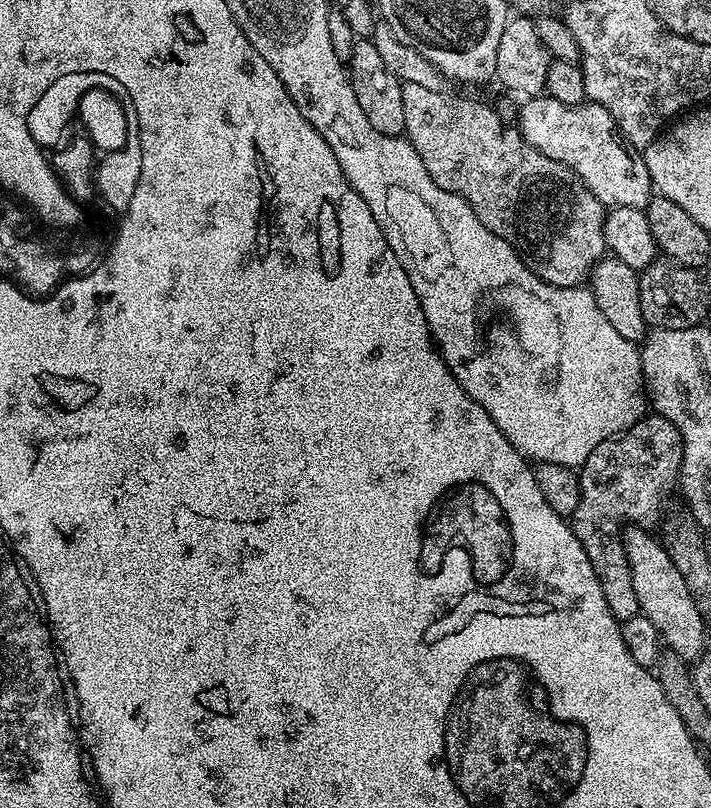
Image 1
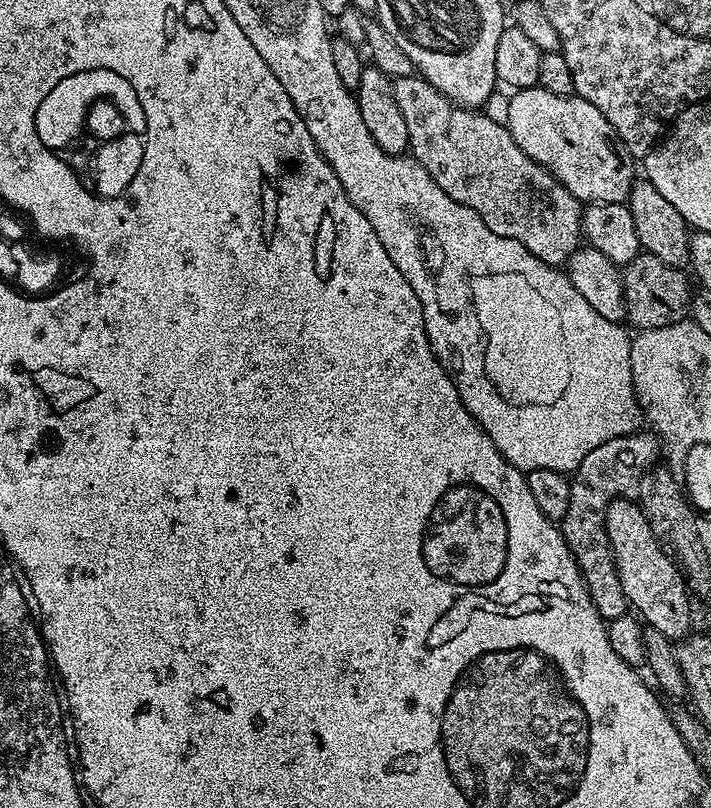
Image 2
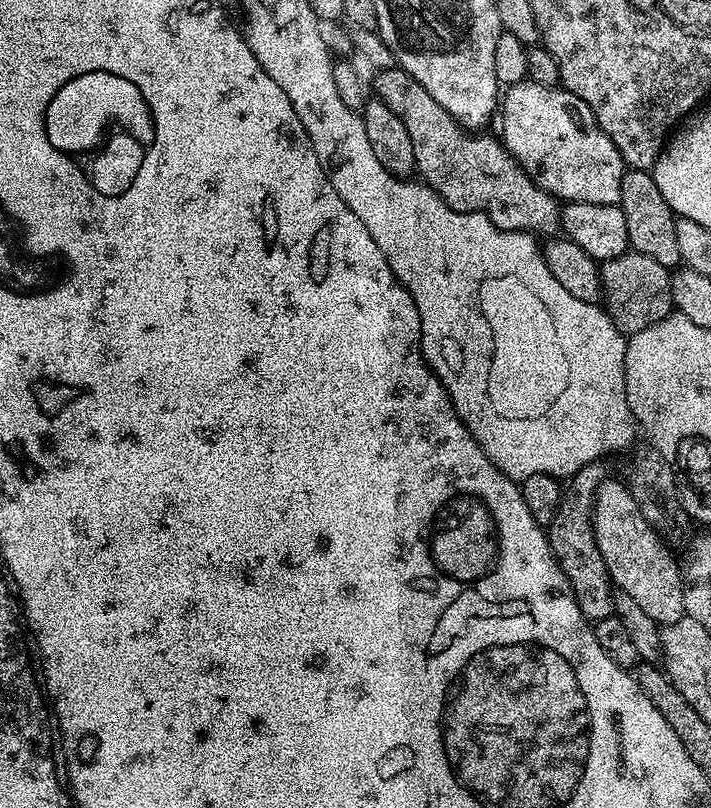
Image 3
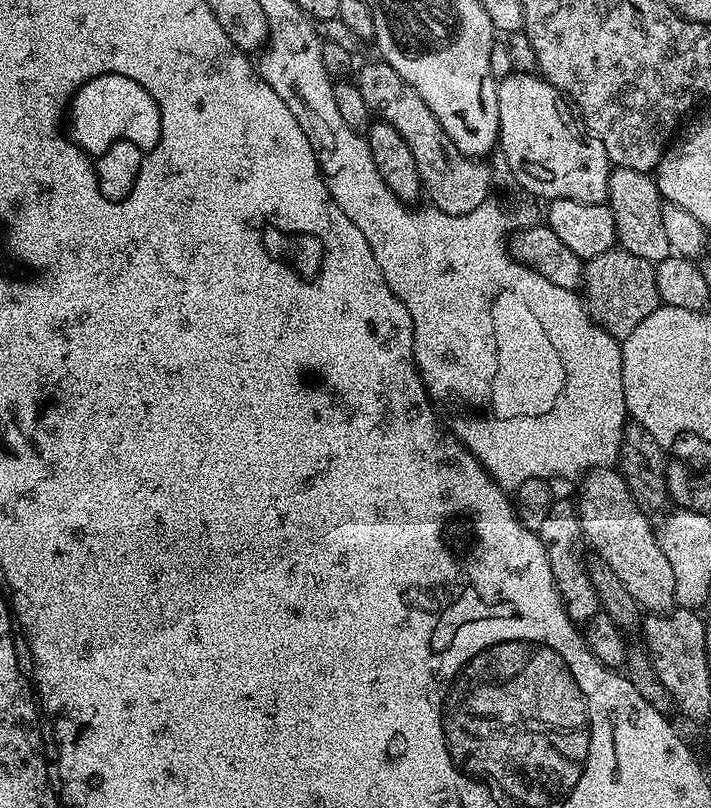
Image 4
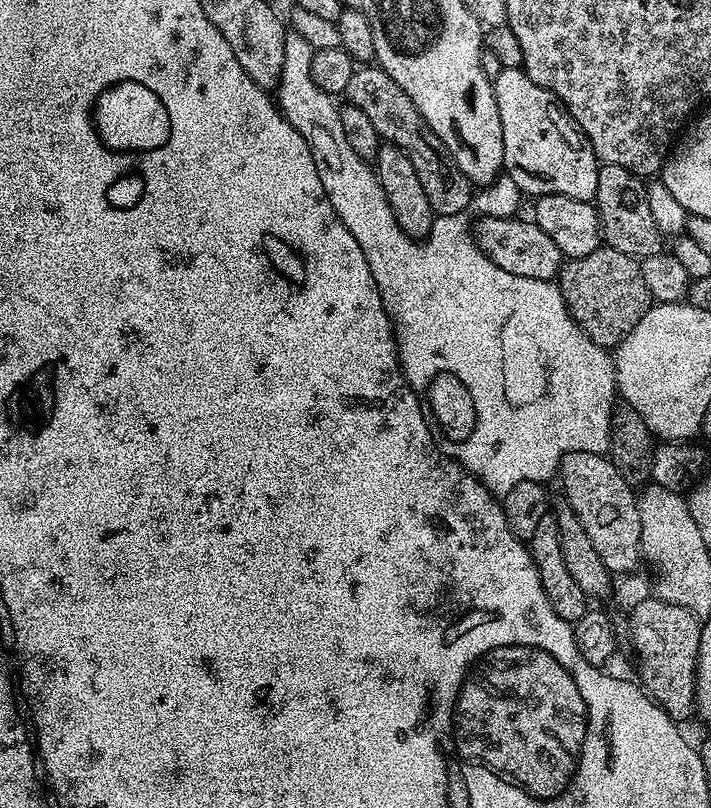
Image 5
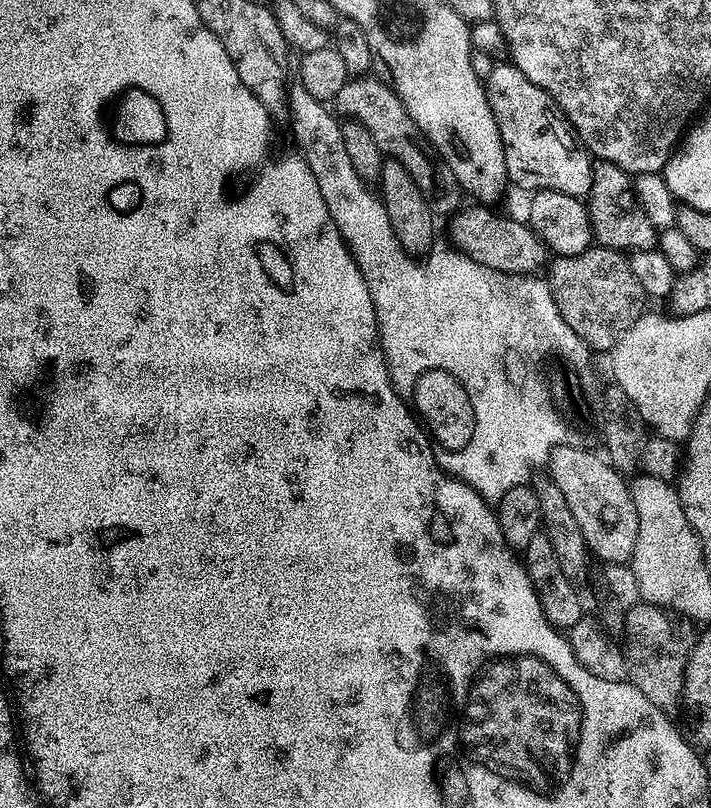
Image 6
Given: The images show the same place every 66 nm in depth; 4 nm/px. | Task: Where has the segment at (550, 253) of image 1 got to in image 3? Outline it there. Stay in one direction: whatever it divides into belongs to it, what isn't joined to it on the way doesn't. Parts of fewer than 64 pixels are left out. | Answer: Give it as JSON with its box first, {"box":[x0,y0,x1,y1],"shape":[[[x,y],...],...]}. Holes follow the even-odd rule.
{"box":[370,66,562,238],"shape":[[[399,66],[381,68],[373,76],[376,77],[370,80],[370,88],[371,91],[372,88],[376,91],[373,92],[375,99],[381,100],[390,110],[394,110],[394,114],[398,114],[398,118],[402,118],[402,126],[406,126],[406,134],[410,134],[410,146],[414,146],[414,162],[416,163],[416,172],[418,173],[419,179],[427,184],[429,188],[433,188],[450,207],[459,212],[482,212],[490,218],[490,222],[495,228],[500,228],[503,232],[530,232],[537,237],[548,238],[555,233],[552,231],[557,231],[557,229],[560,228],[560,214],[562,208],[556,197],[552,196],[546,190],[539,188],[538,185],[520,169],[520,164],[510,155],[508,149],[504,147],[503,143],[501,143],[497,137],[495,140],[492,136],[480,136],[484,134],[473,134],[469,129],[460,127],[458,121],[450,114],[446,114],[446,110],[442,110],[442,106],[438,106],[438,102],[434,102],[434,98],[430,98],[430,94],[426,94],[425,88],[418,86],[418,82],[414,82],[414,78],[410,78],[410,74],[406,74]]]}

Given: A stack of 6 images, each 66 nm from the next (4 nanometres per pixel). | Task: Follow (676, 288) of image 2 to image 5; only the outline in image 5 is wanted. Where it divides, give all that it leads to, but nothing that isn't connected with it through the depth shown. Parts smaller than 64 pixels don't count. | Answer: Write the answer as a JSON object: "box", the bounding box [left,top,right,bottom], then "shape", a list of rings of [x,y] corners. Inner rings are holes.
{"box":[558,246,654,350],"shape":[[[607,246],[596,248],[586,258],[568,260],[560,269],[558,287],[576,325],[595,344],[609,350],[623,342],[654,303],[637,257]]]}

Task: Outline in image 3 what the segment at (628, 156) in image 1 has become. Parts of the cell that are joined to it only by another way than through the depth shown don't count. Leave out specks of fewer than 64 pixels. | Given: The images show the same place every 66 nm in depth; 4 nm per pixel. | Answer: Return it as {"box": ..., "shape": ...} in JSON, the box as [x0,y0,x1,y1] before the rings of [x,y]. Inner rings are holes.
{"box":[498,78,626,204],"shape":[[[531,78],[522,84],[511,85],[503,93],[498,108],[500,128],[504,131],[502,143],[520,164],[520,169],[542,190],[546,190],[560,202],[590,202],[591,204],[619,204],[622,178],[626,171],[618,146],[610,142],[606,133],[596,125],[596,117],[573,92],[557,86],[547,88],[535,84]]]}

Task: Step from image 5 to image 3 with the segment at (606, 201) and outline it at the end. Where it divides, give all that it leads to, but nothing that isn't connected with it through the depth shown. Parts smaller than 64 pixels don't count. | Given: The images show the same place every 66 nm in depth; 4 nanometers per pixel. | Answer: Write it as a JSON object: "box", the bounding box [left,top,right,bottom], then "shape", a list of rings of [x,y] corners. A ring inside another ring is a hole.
{"box":[619,171,680,269],"shape":[[[625,171],[622,178],[619,205],[626,218],[626,234],[631,251],[641,252],[654,258],[654,262],[658,262],[663,268],[675,269],[680,264],[678,238],[674,235],[677,217],[666,202],[666,198],[662,198],[651,171]]]}

